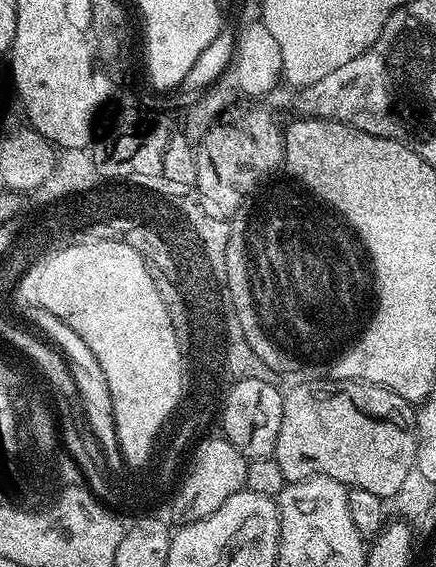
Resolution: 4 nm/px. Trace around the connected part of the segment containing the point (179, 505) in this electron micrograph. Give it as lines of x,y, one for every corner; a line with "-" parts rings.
226,437
219,439
203,439
195,456
191,459
191,468
171,503
171,511
179,518
180,524
201,521
209,517
209,513
217,513
233,493
244,490
247,486
247,460
244,455
230,443

